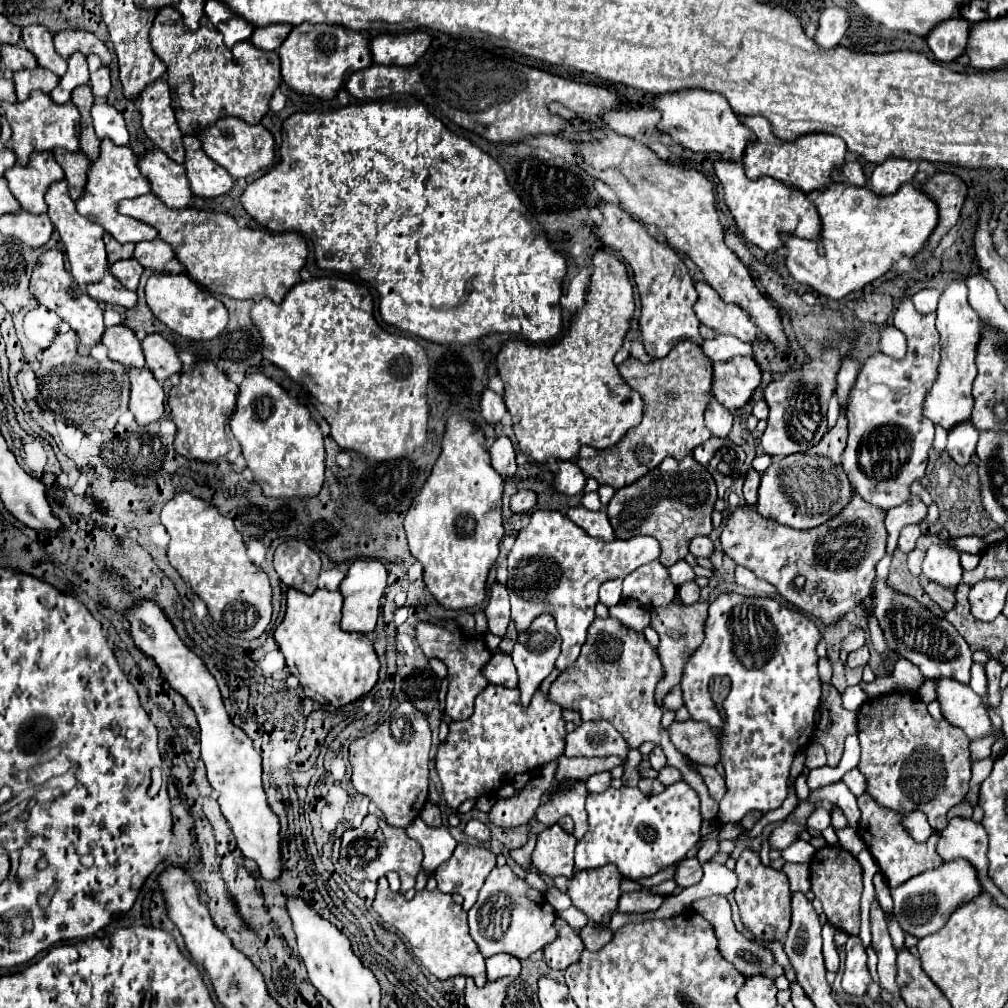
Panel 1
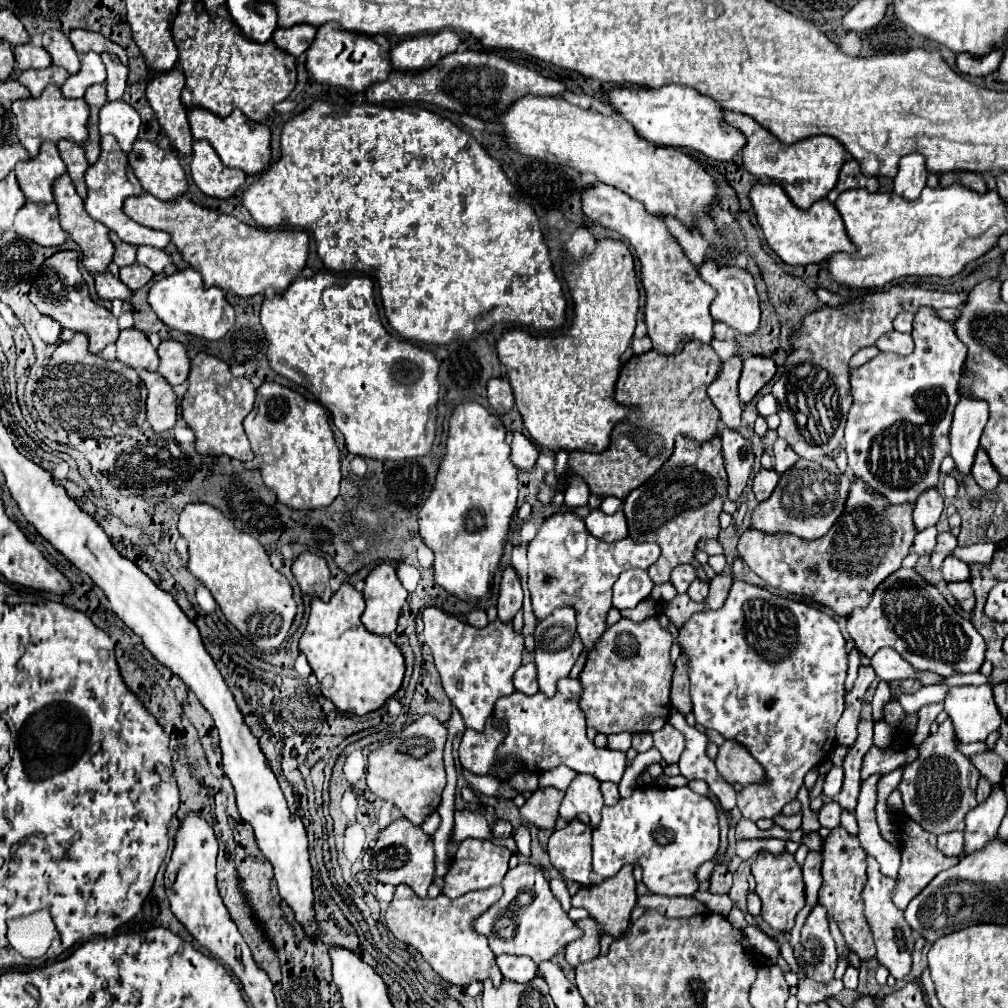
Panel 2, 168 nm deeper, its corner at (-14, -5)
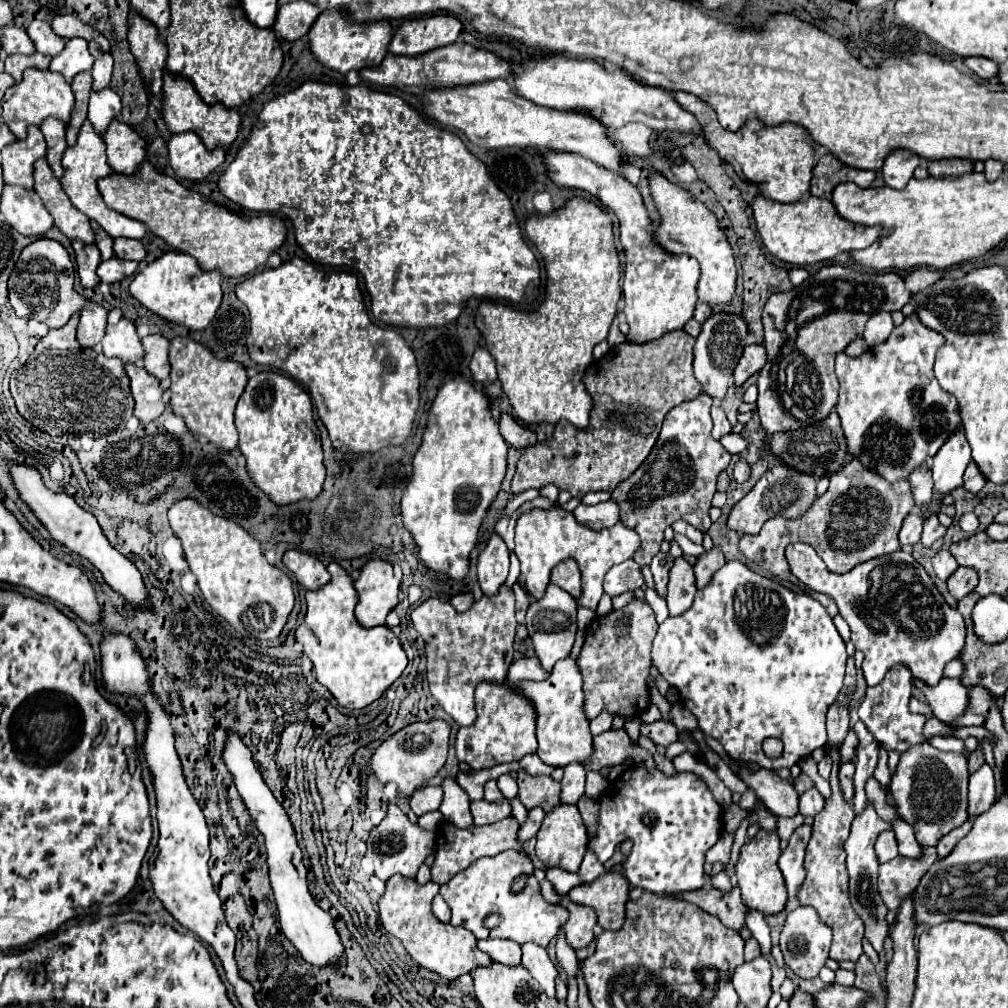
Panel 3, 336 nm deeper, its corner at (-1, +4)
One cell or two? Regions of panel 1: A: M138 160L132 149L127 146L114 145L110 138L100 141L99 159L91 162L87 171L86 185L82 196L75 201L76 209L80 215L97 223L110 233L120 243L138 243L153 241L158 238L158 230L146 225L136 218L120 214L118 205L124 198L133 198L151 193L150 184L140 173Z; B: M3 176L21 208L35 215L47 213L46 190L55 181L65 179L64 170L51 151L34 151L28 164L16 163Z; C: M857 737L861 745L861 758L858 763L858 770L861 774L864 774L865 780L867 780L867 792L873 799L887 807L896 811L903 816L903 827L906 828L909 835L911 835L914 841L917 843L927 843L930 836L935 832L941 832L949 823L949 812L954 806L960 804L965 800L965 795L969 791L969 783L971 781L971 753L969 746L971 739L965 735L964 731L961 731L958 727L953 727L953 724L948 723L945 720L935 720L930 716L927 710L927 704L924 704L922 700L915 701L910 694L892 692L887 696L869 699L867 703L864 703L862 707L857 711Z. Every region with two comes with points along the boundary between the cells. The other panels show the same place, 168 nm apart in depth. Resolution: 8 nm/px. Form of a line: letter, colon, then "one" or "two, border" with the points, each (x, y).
A: one
B: one
C: two, border (902, 815), (916, 809), (920, 810), (935, 831)

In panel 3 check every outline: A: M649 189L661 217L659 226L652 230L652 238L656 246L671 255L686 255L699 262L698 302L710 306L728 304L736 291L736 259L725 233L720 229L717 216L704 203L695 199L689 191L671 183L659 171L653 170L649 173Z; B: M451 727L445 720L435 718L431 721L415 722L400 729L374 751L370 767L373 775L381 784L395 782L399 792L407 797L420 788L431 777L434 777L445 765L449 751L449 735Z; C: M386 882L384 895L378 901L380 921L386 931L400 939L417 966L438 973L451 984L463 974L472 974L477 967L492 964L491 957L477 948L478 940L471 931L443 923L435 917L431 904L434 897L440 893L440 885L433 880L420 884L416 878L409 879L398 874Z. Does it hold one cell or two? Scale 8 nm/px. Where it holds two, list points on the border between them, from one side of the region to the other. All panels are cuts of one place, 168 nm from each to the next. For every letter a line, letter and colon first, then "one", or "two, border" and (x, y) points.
A: one
B: one
C: one

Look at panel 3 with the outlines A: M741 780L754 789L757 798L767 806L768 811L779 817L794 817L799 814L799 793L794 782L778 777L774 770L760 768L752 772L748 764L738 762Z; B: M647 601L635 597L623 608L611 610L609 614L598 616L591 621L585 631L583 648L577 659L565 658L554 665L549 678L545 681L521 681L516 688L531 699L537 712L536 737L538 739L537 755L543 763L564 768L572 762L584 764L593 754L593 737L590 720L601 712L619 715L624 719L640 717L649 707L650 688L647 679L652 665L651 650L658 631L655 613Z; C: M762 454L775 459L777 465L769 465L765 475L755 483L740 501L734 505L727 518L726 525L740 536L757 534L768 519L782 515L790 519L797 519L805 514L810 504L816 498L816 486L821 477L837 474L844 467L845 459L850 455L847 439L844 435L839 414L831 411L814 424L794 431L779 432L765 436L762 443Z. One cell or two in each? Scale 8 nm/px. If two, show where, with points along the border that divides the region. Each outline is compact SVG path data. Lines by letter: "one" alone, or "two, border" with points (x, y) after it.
A: one
B: two, border (576, 659), (581, 676), (583, 711), (590, 719)
C: two, border (778, 462), (784, 463), (800, 473), (810, 474), (816, 482)

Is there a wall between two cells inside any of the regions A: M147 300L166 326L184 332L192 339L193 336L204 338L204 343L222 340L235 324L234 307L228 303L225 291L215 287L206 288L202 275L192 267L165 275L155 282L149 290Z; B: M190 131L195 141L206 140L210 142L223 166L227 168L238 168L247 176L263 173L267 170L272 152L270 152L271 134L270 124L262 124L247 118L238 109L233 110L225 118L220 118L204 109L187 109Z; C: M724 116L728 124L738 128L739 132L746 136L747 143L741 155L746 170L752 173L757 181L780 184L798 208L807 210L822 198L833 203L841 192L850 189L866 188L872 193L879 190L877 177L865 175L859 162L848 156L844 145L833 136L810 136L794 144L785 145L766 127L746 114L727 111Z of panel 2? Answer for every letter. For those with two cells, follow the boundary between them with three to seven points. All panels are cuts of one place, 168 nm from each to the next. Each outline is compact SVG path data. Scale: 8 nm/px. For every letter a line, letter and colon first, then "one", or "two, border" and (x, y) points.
A: one
B: one
C: two, border (848, 156), (839, 169), (836, 183), (826, 197)

